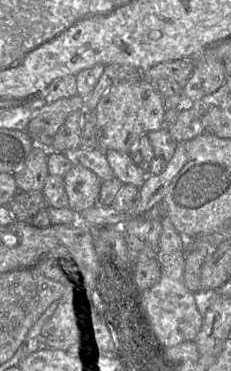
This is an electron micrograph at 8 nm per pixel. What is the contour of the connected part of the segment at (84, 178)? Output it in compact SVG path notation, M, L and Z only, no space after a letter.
M73 165L63 177L69 206L80 214L98 203L102 180L90 169Z

